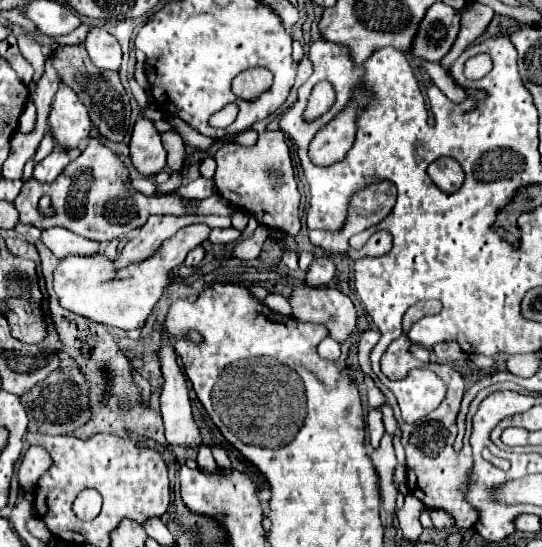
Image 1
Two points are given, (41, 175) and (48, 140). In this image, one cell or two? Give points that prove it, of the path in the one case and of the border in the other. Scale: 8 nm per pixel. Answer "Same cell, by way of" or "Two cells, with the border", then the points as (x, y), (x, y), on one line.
Two cells, with the border (36, 164), (42, 162), (56, 147)

